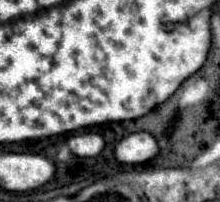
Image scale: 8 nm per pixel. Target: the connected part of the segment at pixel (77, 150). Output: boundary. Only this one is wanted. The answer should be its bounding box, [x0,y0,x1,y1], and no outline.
[67,132,105,158]

